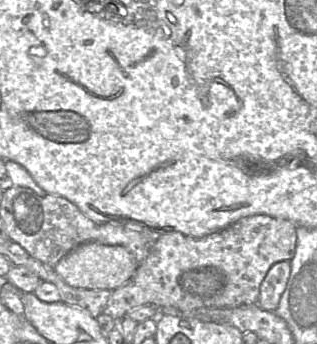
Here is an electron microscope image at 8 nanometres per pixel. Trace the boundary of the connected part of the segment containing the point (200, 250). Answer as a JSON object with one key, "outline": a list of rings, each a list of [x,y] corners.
{"outline":[[[256,214],[202,237],[160,233],[131,279],[111,292],[103,313],[119,322],[128,311],[142,305],[190,312],[202,307],[258,304],[261,283],[271,266],[290,261],[295,254],[296,227],[287,219]]]}

